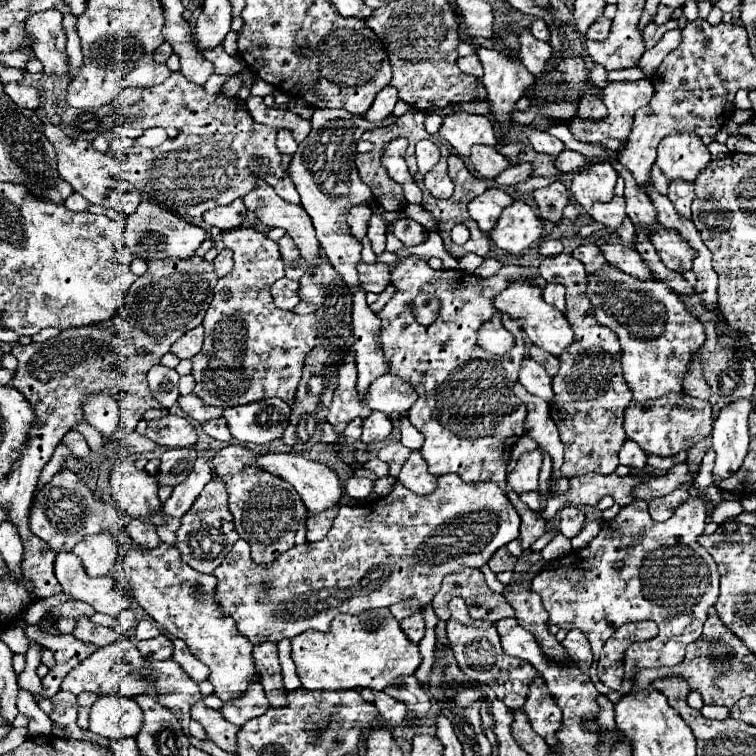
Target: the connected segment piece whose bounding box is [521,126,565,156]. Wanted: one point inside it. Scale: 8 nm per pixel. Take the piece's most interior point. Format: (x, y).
(542, 142)

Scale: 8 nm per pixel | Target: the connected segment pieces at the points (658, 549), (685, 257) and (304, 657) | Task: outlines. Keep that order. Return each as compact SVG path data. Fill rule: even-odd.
M693 496L685 500L681 506L677 506L673 516L665 522L655 522L647 512L647 504L643 500L635 500L633 504L623 506L613 520L603 522L599 536L593 538L587 548L573 550L563 558L547 562L543 572L533 578L531 590L541 596L543 606L549 612L549 624L557 624L563 630L579 628L591 642L595 662L599 658L603 644L611 638L615 628L639 620L653 620L659 626L659 634L653 640L637 642L627 648L625 680L619 692L609 690L598 677L595 677L595 672L589 670L591 681L595 683L598 692L609 698L613 704L617 704L621 696L631 692L629 682L633 680L639 668L659 668L659 666L679 664L685 656L687 644L695 642L701 636L703 624L707 620L707 608L711 608L719 596L719 572L715 560L703 546L697 544L697 536L703 534L705 520L707 520L707 500L699 496ZM619 560L625 562L625 568L621 570L613 568L613 564Z
M655 224L653 232L651 232L651 240L653 246L661 258L661 262L675 272L687 272L691 270L693 258L697 256L697 252L679 236L677 230L673 228L665 228L663 224Z
M389 608L337 616L329 632L307 630L291 640L291 658L305 690L383 690L397 676L409 676L421 664L421 654L411 644Z

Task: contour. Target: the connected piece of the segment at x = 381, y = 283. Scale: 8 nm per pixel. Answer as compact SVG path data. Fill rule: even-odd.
M359 262L357 272L359 272L359 286L365 292L379 294L389 284L389 268L385 264L381 264L381 262L373 262L373 264Z

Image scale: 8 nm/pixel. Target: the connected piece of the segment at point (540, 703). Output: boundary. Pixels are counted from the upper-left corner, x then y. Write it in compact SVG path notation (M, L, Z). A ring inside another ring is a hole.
M543 678L533 680L523 710L527 712L533 730L547 742L547 746L557 748L559 740L555 734L561 730L561 710L547 692Z

